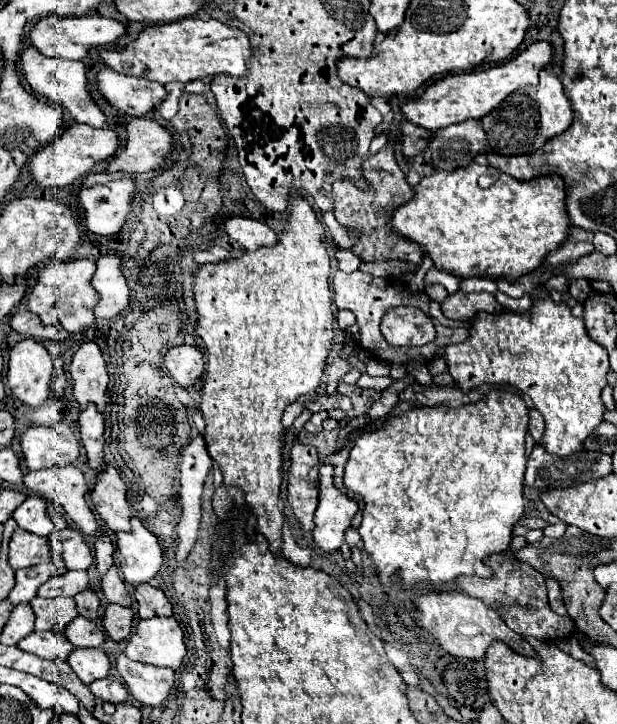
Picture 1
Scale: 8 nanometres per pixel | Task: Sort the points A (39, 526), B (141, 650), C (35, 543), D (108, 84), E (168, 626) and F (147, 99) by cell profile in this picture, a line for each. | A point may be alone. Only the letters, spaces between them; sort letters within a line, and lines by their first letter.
A
B E
C
D F

